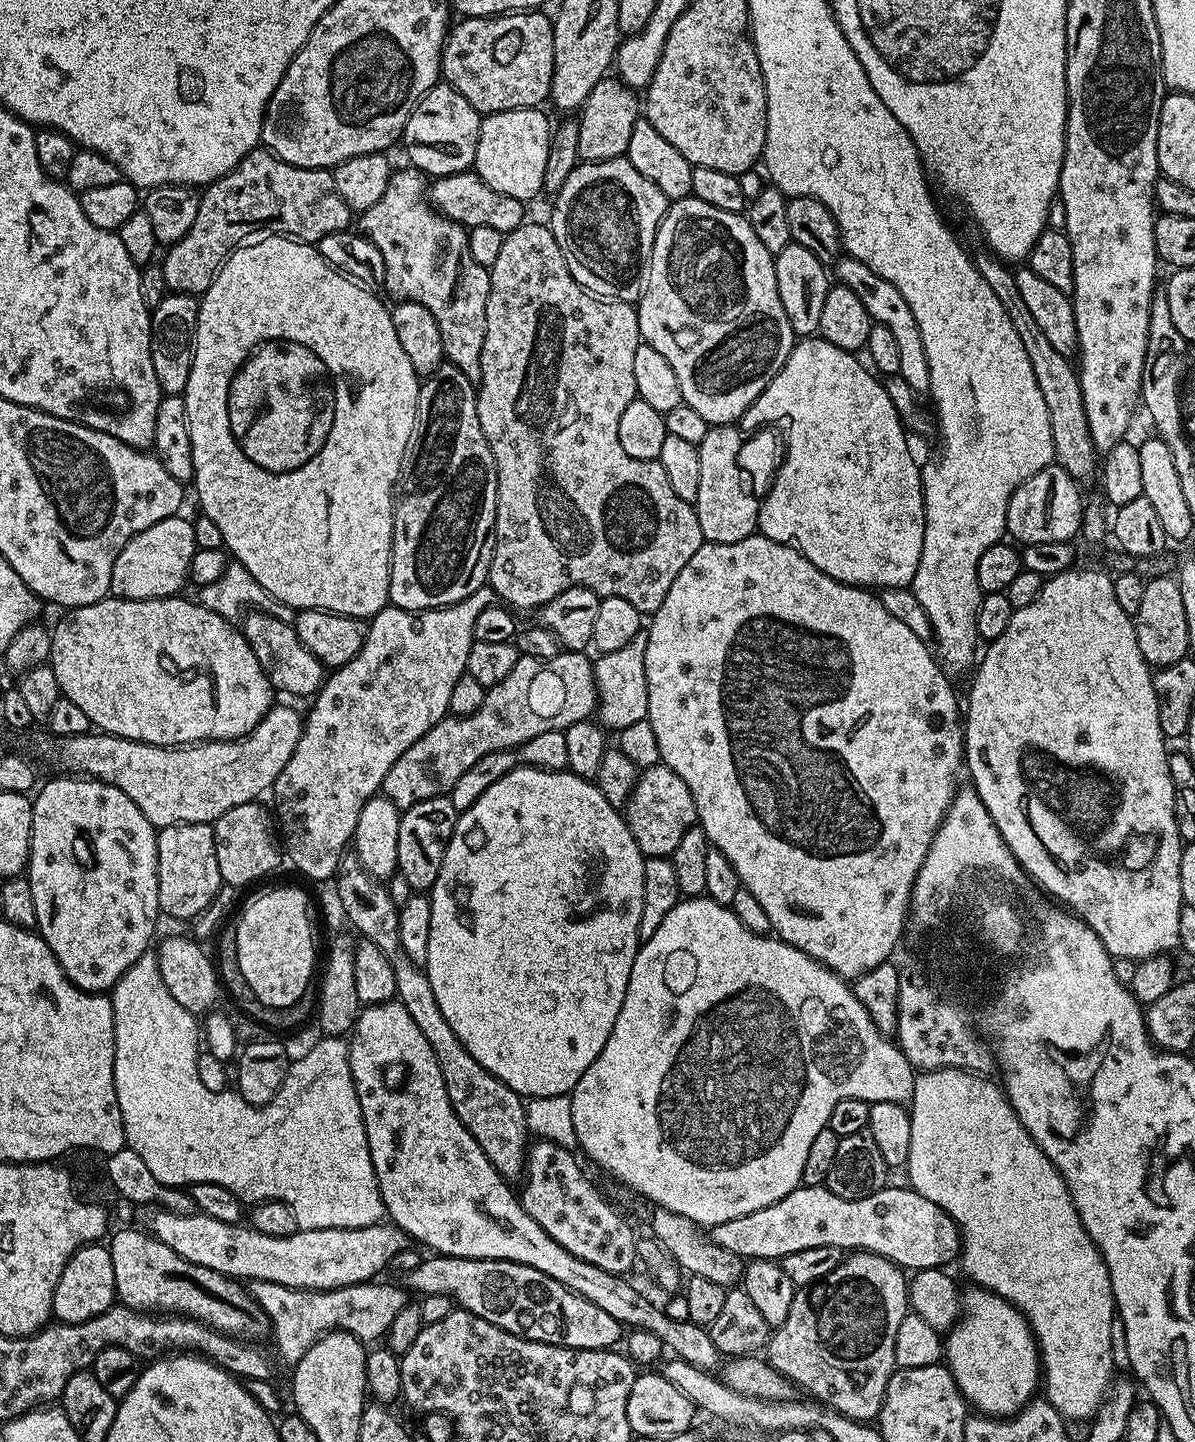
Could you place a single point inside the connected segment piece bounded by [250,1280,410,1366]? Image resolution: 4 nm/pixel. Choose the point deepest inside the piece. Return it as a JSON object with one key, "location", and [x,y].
{"location":[298,1317]}

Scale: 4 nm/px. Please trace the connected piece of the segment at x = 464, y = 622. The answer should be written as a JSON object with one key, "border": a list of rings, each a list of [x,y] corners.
{"border":[[[485,586],[474,590],[474,594],[470,594],[462,602],[452,604],[448,608],[428,608],[424,612],[411,612],[395,606],[384,608],[377,616],[371,617],[364,633],[362,650],[358,650],[358,654],[354,654],[354,658],[350,658],[350,662],[335,669],[321,684],[319,692],[311,701],[313,704],[308,716],[306,712],[304,729],[298,738],[298,746],[294,746],[294,754],[290,754],[290,762],[286,762],[286,766],[282,766],[282,774],[278,774],[278,778],[270,789],[270,796],[276,799],[274,816],[278,821],[278,832],[282,837],[283,851],[288,860],[292,859],[293,866],[302,875],[309,876],[312,880],[328,881],[335,877],[342,864],[340,859],[344,856],[344,847],[347,844],[349,847],[353,843],[358,826],[358,814],[362,814],[362,806],[366,806],[366,802],[383,789],[386,774],[390,774],[390,766],[394,766],[394,762],[398,762],[398,758],[402,758],[402,754],[406,754],[406,750],[410,746],[414,746],[414,742],[418,742],[418,738],[422,738],[422,734],[426,734],[426,730],[430,730],[439,720],[443,720],[445,716],[449,715],[450,693],[454,691],[454,682],[458,682],[458,678],[465,675],[466,672],[466,658],[470,654],[470,646],[473,641],[474,621],[478,619],[478,614],[482,614],[482,610],[486,610],[486,606],[490,606],[496,599],[496,591]]]}

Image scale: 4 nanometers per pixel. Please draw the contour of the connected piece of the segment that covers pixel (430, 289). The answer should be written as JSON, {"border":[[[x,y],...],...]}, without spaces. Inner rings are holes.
{"border":[[[397,167],[393,171],[390,182],[386,186],[385,192],[382,193],[382,198],[378,198],[378,202],[374,202],[374,206],[370,206],[370,210],[359,213],[359,231],[370,242],[374,242],[374,246],[378,246],[378,251],[382,254],[382,262],[386,262],[386,278],[384,279],[383,291],[385,293],[389,292],[394,298],[393,301],[413,300],[422,306],[426,306],[426,310],[430,310],[430,314],[434,314],[434,322],[438,322],[438,330],[442,330],[442,342],[444,343],[444,354],[447,363],[458,366],[458,370],[462,370],[462,374],[466,374],[466,378],[470,378],[472,384],[479,385],[482,378],[482,342],[486,338],[486,298],[490,294],[490,271],[487,268],[478,266],[478,262],[474,262],[474,258],[470,258],[468,234],[464,225],[455,224],[453,220],[448,220],[441,212],[432,207],[430,203],[430,184],[424,173],[418,168],[403,167]]]}

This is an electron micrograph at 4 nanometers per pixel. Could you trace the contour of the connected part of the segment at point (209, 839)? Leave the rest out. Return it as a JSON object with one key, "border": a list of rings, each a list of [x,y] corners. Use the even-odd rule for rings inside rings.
{"border":[[[175,824],[157,831],[158,898],[165,917],[187,922],[196,920],[212,905],[222,887],[212,829],[212,824]]]}

